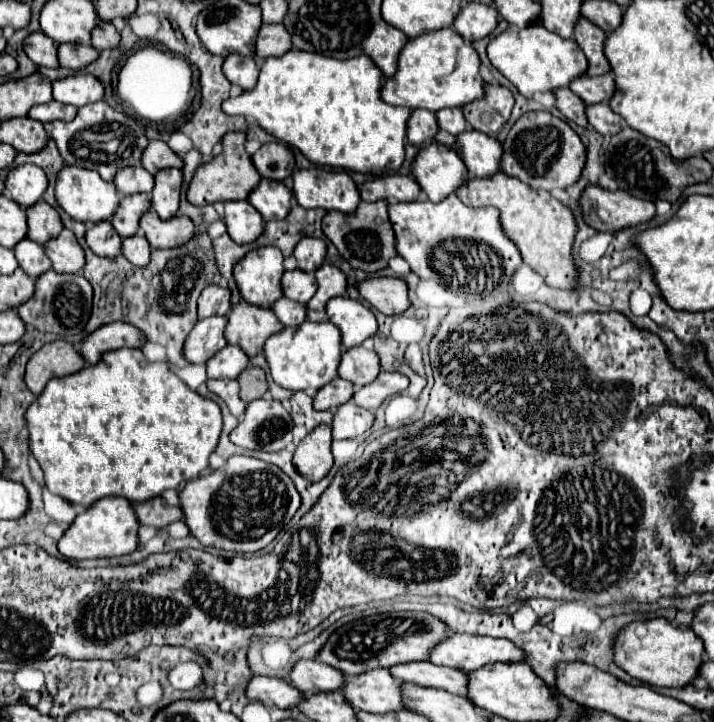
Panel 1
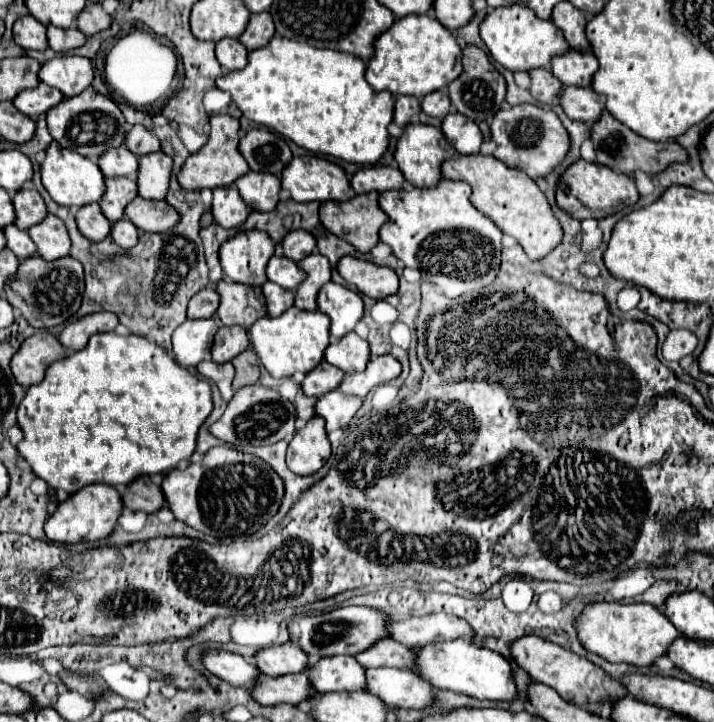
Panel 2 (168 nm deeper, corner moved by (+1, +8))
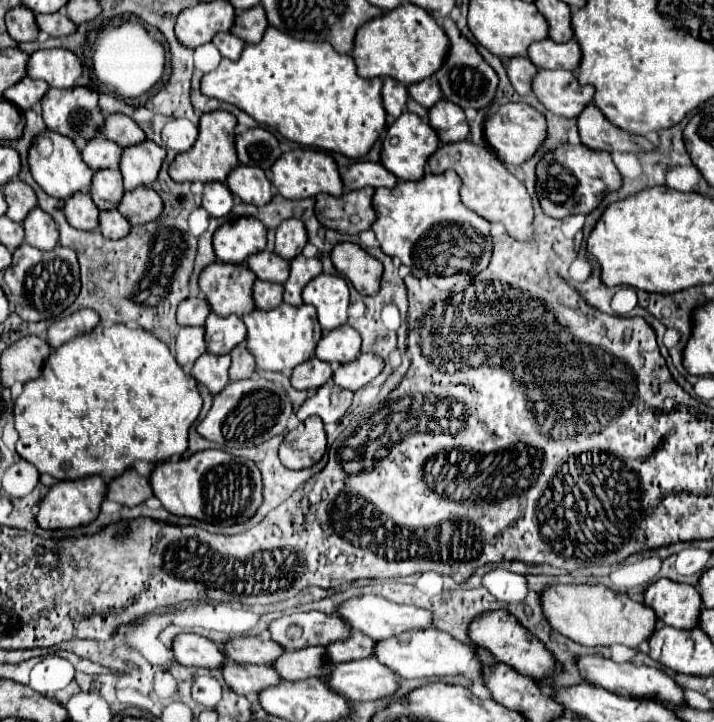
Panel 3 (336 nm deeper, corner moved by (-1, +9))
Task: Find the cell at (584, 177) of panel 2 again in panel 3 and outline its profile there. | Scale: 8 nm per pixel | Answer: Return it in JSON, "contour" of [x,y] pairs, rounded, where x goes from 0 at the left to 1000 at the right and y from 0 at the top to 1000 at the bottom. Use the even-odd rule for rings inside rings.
{"contour":[[[784,199],[768,208],[751,227],[751,269],[756,285],[770,302],[790,302],[798,296],[826,296],[846,274],[849,266],[866,263],[871,244],[860,230],[852,211],[826,208],[818,199]]]}

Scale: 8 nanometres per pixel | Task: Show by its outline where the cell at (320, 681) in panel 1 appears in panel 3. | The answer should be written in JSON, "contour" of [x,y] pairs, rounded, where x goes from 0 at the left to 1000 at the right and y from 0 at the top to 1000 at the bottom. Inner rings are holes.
{"contour":[[[371,874],[363,881],[331,881],[314,889],[317,911],[336,920],[378,920],[381,911],[389,911],[395,895],[381,889],[378,878]]]}

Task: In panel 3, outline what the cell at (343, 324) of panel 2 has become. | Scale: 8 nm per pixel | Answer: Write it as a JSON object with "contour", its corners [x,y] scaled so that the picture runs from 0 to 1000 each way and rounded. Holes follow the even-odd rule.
{"contour":[[[448,380],[437,385],[423,402],[423,416],[443,427],[445,446],[454,460],[485,449],[490,402],[482,385],[465,380]]]}

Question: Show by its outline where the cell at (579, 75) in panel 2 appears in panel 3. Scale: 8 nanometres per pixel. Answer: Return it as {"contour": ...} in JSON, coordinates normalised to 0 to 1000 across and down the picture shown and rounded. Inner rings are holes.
{"contour":[[[770,53],[745,58],[739,64],[739,80],[748,91],[762,91],[768,97],[790,94],[790,97],[807,97],[812,89],[812,64],[807,55],[798,58],[773,58]]]}

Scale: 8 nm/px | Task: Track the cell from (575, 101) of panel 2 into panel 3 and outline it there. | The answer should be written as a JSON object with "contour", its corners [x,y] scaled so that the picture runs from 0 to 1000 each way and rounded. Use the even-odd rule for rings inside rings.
{"contour":[[[754,94],[742,119],[765,152],[790,163],[807,163],[832,130],[829,119],[815,119],[798,97]]]}

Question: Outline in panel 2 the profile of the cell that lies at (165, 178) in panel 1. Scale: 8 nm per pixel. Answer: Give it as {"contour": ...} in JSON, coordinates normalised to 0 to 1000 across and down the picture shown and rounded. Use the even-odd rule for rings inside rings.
{"contour":[[[210,212],[196,217],[193,270],[199,276],[230,278],[241,245],[241,220],[232,212]]]}

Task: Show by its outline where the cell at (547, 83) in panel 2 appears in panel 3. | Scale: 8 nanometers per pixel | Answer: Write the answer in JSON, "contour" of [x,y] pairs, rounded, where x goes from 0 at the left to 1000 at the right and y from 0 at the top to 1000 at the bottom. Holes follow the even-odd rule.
{"contour":[[[723,78],[723,80],[714,80],[711,86],[706,86],[706,94],[709,94],[709,102],[711,102],[720,125],[725,130],[739,130],[742,127],[739,114],[745,111],[745,102],[751,102],[751,91],[737,78]]]}

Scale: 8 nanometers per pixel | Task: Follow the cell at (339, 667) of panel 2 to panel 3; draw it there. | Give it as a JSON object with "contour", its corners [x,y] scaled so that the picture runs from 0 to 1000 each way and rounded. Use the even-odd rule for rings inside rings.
{"contour":[[[440,895],[440,898],[423,898],[423,900],[398,900],[381,920],[378,920],[392,939],[398,942],[420,942],[420,939],[454,939],[459,934],[465,917],[454,911],[454,898]]]}

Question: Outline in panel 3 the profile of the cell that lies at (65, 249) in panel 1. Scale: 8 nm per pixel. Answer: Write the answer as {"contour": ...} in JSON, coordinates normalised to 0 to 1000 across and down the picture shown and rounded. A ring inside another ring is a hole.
{"contour":[[[48,288],[39,294],[39,299],[31,305],[36,335],[56,346],[73,346],[81,338],[81,319],[73,307],[70,296],[62,296],[62,291]]]}

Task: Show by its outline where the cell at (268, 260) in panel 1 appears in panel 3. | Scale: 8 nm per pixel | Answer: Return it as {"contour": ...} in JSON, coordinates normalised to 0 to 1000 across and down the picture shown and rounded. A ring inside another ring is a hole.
{"contour":[[[339,299],[314,307],[297,327],[303,357],[311,363],[339,366],[347,352],[364,349],[373,341],[373,316],[361,302]]]}

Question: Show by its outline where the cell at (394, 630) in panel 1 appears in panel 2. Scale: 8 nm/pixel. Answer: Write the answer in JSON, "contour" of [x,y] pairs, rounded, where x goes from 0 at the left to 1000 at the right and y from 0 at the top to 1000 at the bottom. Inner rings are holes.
{"contour":[[[476,841],[476,843],[468,843],[454,852],[443,852],[443,855],[426,855],[426,852],[417,855],[415,852],[403,863],[403,874],[406,874],[406,885],[412,891],[420,891],[420,896],[431,904],[431,910],[437,916],[443,916],[443,913],[465,910],[465,907],[501,907],[501,904],[518,899],[532,885],[546,882],[543,863],[546,863],[546,857],[541,852],[535,855],[532,843]]]}

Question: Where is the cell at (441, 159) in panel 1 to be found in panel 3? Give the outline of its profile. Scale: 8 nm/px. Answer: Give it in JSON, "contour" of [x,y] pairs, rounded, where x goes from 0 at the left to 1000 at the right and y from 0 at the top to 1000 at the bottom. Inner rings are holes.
{"contour":[[[569,152],[560,158],[560,163],[552,172],[543,175],[541,191],[535,197],[532,224],[557,249],[588,249],[594,244],[594,227],[611,211],[611,205],[613,205],[613,191],[611,191],[608,180],[588,161]]]}

